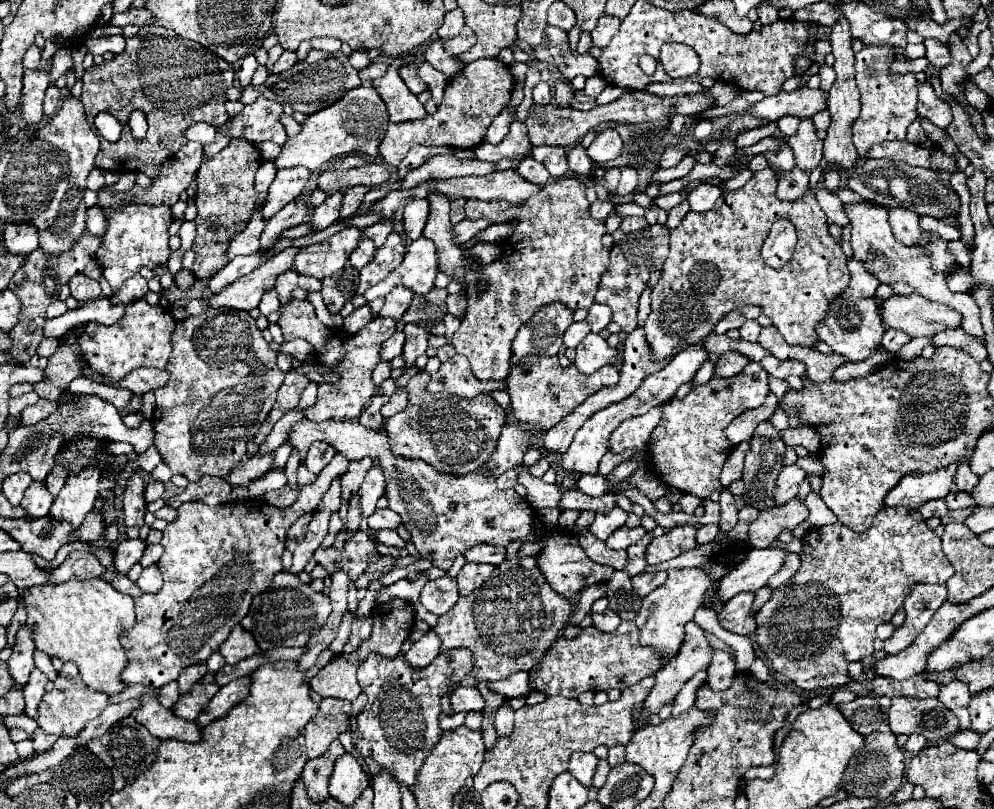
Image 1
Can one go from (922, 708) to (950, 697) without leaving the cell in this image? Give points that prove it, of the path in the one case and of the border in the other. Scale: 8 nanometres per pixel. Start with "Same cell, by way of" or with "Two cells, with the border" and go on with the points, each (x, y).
Two cells, with the border (937, 698), (943, 705), (945, 705), (946, 708), (949, 708), (949, 711), (951, 711), (953, 715), (957, 716), (959, 722), (959, 730)

